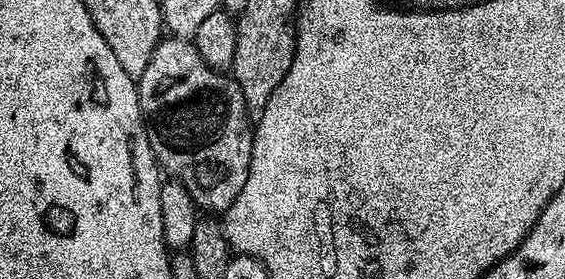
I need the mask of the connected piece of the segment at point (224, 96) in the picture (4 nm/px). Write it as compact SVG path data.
M164 37L148 70L138 79L138 90L144 128L157 163L187 189L201 212L228 211L250 177L254 130L246 97L235 79L206 65L195 42Z

